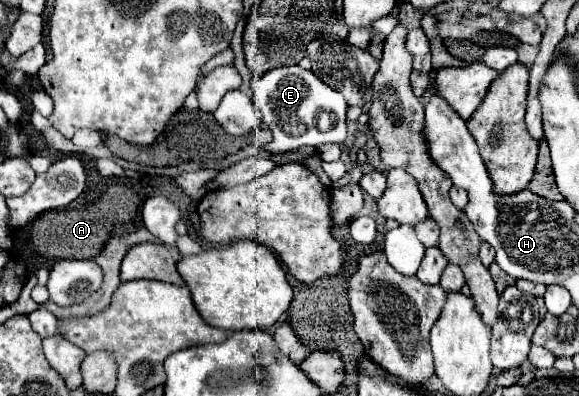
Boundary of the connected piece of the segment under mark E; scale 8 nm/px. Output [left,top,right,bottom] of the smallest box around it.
[253,65,347,153]

